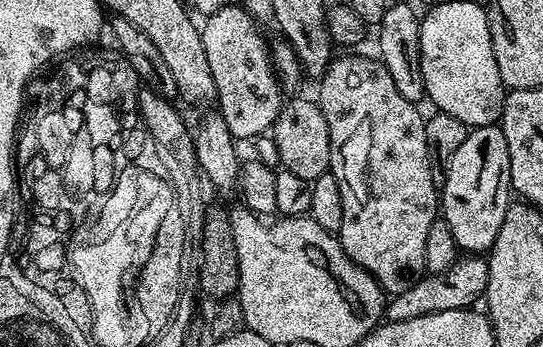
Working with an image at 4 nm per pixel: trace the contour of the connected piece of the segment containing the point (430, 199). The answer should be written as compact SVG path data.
M341 57L330 61L327 71L319 79L321 90L315 94L315 100L321 106L323 115L327 119L327 127L331 131L331 159L329 160L329 172L339 183L339 191L343 194L343 227L339 234L341 246L347 251L347 255L356 265L363 267L379 282L386 294L402 293L407 291L426 272L423 250L427 243L427 231L431 231L434 221L439 217L439 185L433 182L434 162L429 160L427 151L427 135L425 134L426 118L421 117L418 106L412 101L403 99L399 95L395 83L388 73L387 67L380 61L369 57Z

